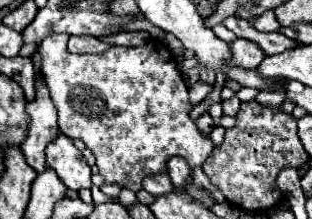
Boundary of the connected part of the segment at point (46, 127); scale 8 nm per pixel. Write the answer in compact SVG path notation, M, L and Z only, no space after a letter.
M35 51L31 55L33 67L37 69L37 99L27 103L27 115L29 115L29 129L27 137L21 143L21 151L25 153L27 163L37 171L45 171L45 147L57 139L59 127L57 127L57 109L49 97L49 89L45 85L45 77L41 71L41 55Z

